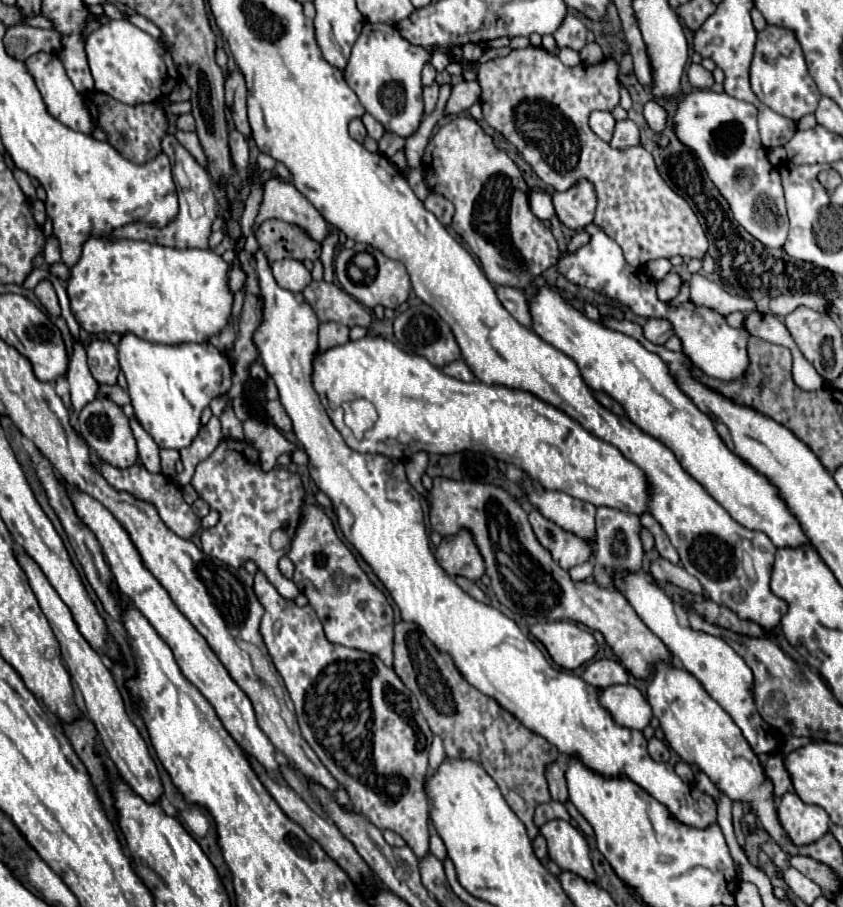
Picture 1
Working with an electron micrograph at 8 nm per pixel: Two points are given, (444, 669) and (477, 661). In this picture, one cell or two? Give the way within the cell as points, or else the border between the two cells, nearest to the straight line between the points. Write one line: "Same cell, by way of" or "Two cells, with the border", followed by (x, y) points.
Two cells, with the border (434, 644), (438, 651), (446, 653), (446, 655), (452, 658), (456, 669), (460, 671), (464, 679), (478, 690)

